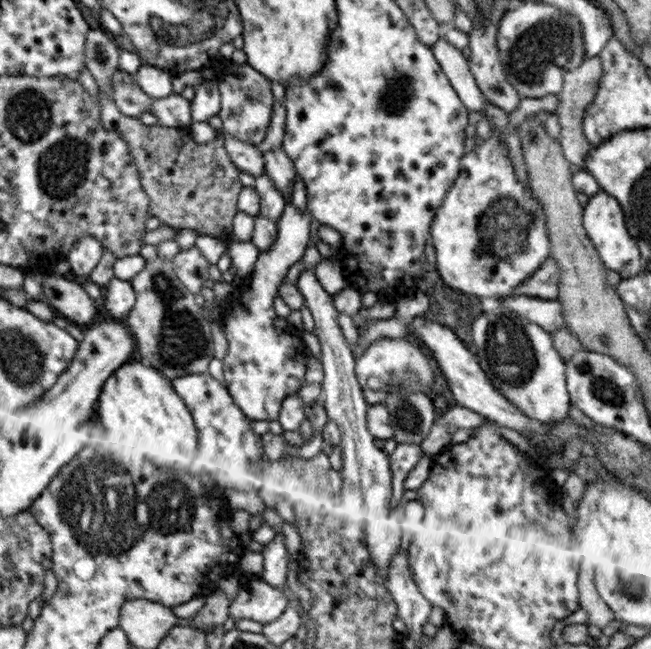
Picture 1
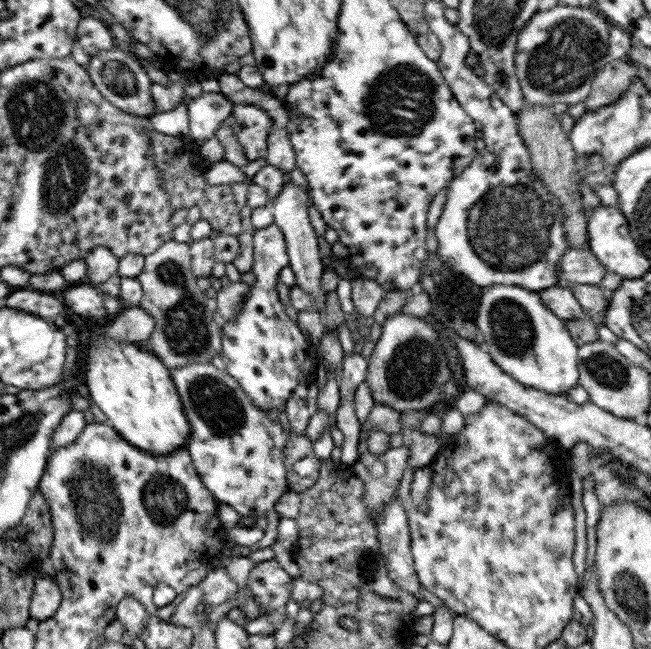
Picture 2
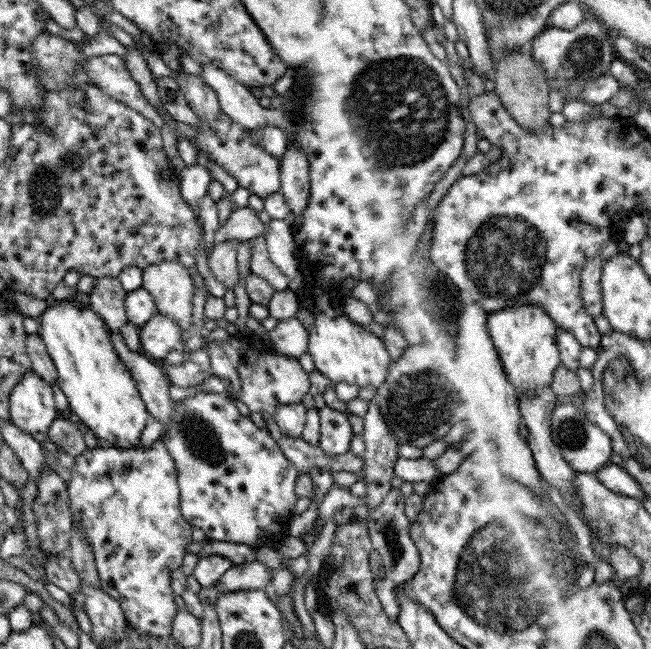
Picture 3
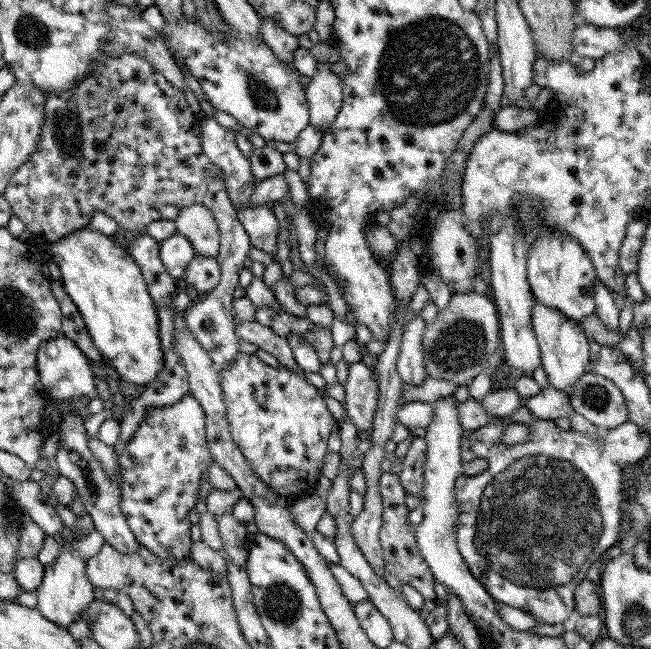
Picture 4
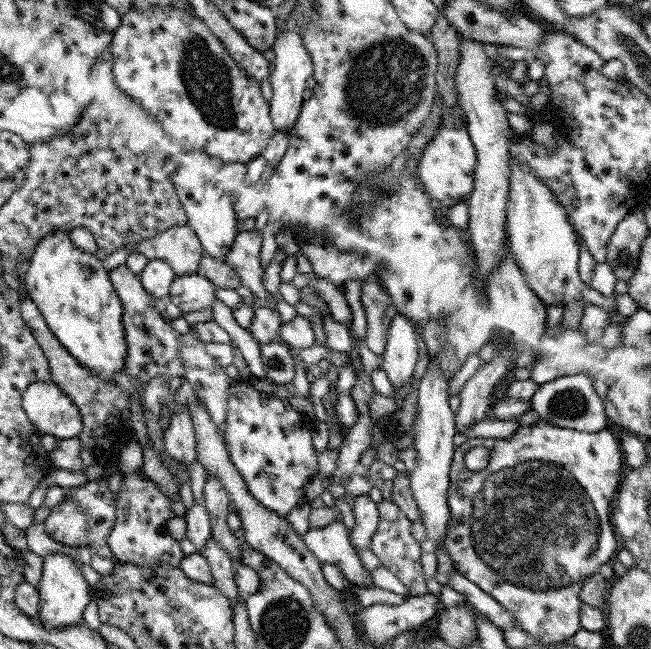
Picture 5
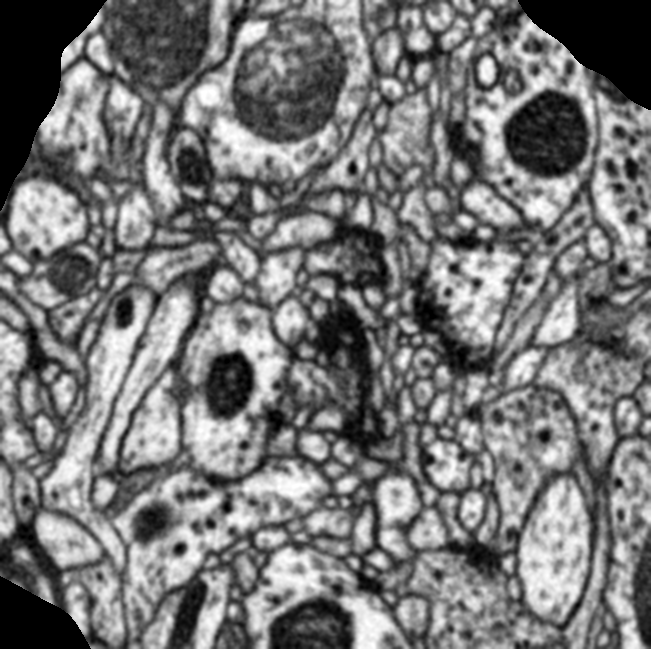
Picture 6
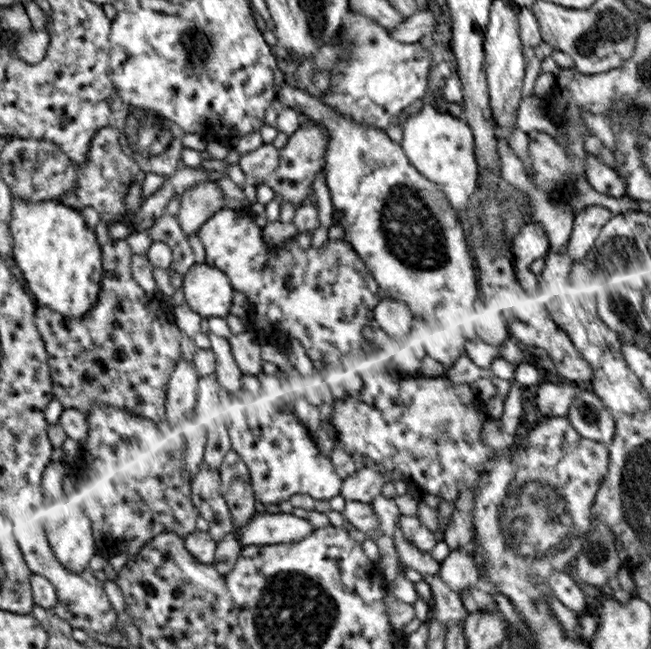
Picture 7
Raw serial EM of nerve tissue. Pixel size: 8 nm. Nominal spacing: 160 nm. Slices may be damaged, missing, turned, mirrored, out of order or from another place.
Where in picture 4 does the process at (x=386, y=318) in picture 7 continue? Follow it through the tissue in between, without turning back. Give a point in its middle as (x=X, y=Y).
(x=411, y=364)

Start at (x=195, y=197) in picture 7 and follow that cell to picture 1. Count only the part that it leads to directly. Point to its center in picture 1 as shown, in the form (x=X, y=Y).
(x=170, y=333)

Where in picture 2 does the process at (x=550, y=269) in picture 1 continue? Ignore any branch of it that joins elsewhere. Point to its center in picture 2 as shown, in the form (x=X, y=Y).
(x=580, y=267)

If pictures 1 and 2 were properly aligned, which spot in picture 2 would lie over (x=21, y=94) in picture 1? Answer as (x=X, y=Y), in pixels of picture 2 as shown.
(x=21, y=90)

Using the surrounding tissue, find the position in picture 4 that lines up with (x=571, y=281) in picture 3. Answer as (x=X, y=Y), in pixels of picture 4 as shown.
(x=604, y=240)

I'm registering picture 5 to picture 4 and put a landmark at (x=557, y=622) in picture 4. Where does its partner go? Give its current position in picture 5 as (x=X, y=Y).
(x=563, y=627)

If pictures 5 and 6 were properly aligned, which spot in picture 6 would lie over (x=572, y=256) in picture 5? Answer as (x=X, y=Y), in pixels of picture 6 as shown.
(x=117, y=298)

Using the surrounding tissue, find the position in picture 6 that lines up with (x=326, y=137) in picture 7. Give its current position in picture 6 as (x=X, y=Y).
(x=236, y=507)

